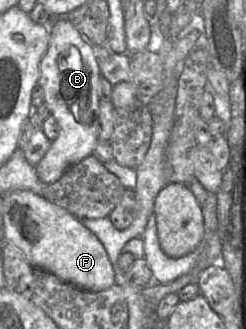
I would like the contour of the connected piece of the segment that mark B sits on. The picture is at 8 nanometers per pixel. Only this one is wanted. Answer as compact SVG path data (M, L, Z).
M67 17L58 19L50 34L48 49L40 61L38 86L42 87L44 104L57 120L60 130L58 138L35 166L45 185L56 182L71 166L93 155L99 141L99 103L103 96L97 51L83 39Z

